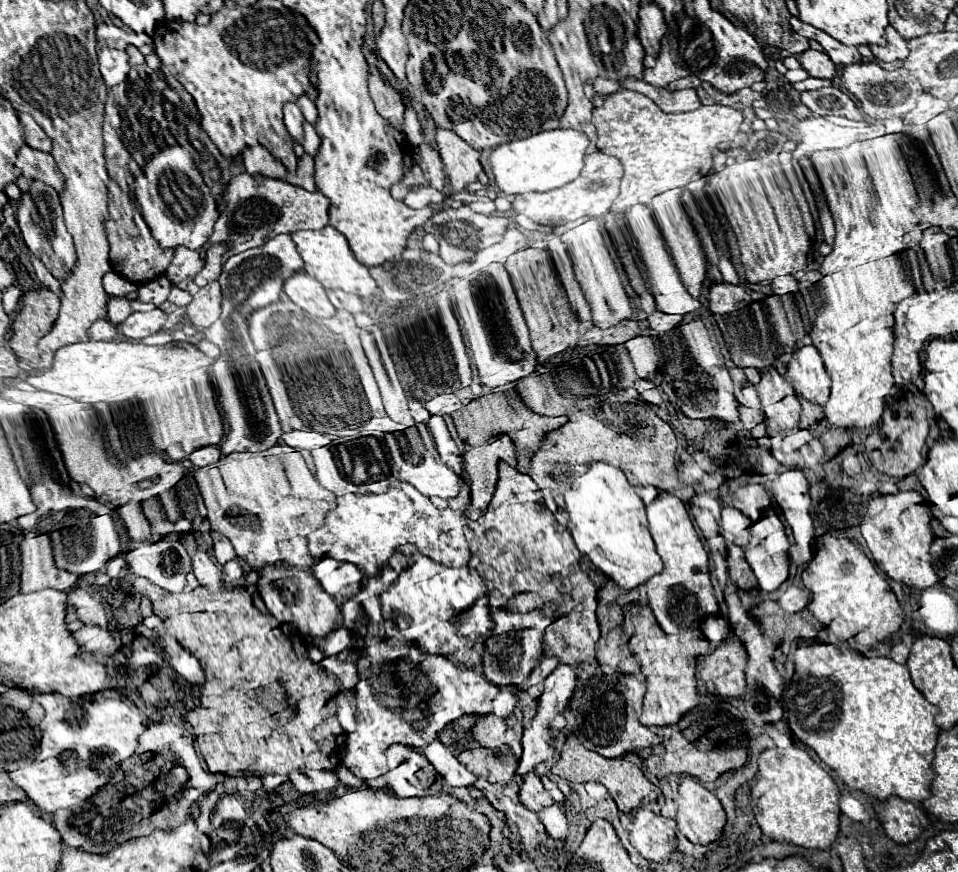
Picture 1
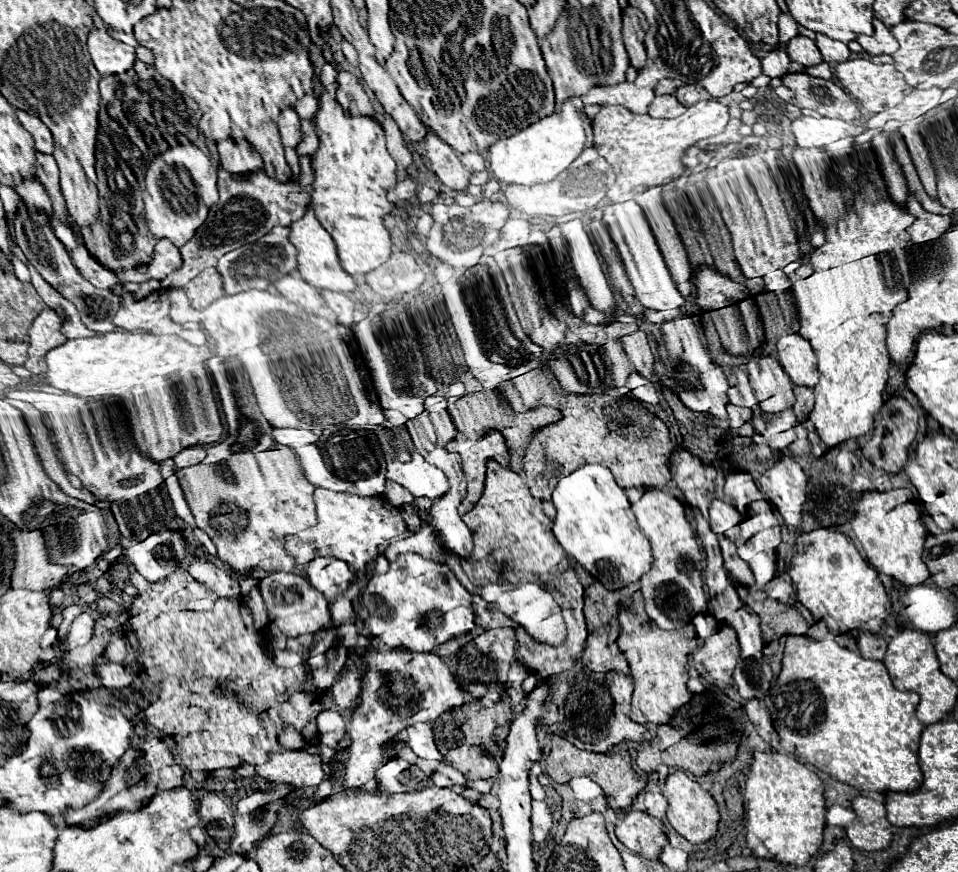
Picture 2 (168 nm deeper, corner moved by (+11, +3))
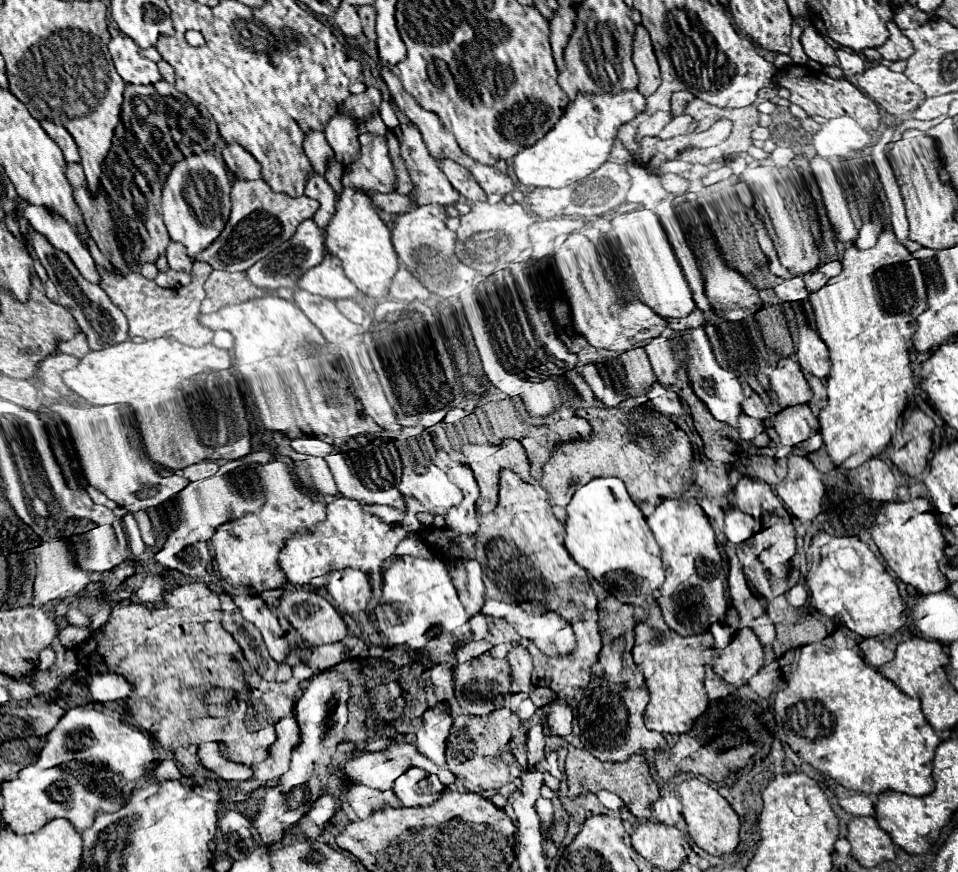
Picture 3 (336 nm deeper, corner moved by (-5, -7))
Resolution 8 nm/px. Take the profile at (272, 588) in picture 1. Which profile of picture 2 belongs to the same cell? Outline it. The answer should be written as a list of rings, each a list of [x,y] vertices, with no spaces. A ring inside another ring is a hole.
[[[272,572],[264,580],[260,580],[260,592],[268,606],[270,622],[274,622],[288,638],[318,632],[318,630],[330,626],[330,622],[332,622],[326,598],[306,578],[302,578],[298,574]]]

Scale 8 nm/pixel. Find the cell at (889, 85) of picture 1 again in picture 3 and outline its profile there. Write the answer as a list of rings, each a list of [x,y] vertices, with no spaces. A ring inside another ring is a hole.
[[[884,64],[864,70],[856,80],[860,90],[890,116],[908,114],[916,110],[926,98],[914,82],[910,82],[904,74],[892,72]]]

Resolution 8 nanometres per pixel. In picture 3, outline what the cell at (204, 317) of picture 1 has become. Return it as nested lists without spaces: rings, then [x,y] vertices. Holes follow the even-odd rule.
[[[214,270],[204,284],[206,298],[202,302],[202,314],[212,314],[228,304],[246,302],[250,298],[264,296],[266,292],[252,286],[244,272],[220,272]]]

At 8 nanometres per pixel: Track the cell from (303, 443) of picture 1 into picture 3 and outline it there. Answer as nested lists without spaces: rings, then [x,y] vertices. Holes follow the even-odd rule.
[[[306,436],[306,438],[296,438],[290,442],[290,446],[300,452],[300,454],[308,454],[308,456],[326,456],[332,452],[332,446],[326,444],[324,440],[320,438],[314,438],[314,436]]]

